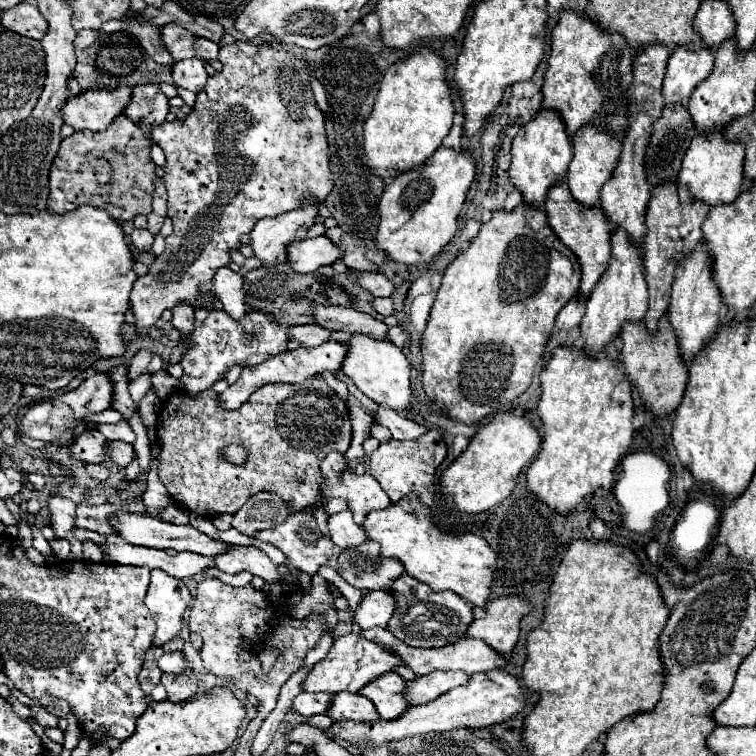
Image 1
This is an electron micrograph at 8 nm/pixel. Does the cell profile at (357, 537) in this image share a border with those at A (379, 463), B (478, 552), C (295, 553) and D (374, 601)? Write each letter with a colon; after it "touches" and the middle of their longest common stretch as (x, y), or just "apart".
A: apart
B: touches (365, 532)
C: touches (334, 544)
D: apart

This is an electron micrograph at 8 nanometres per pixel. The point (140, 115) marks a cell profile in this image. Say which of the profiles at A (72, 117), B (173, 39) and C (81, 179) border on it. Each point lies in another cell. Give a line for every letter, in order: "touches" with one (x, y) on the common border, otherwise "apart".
A: touches (127, 101)
B: apart
C: touches (135, 123)

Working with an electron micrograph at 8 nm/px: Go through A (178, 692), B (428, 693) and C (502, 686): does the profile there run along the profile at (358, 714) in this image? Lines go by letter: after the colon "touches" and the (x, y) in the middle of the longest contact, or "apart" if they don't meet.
A: apart
B: apart
C: touches (356, 720)

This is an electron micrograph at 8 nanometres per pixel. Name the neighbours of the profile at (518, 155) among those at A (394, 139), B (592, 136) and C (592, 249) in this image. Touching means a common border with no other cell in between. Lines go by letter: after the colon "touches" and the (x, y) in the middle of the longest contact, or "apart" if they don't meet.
A: apart
B: touches (570, 160)
C: touches (548, 193)

